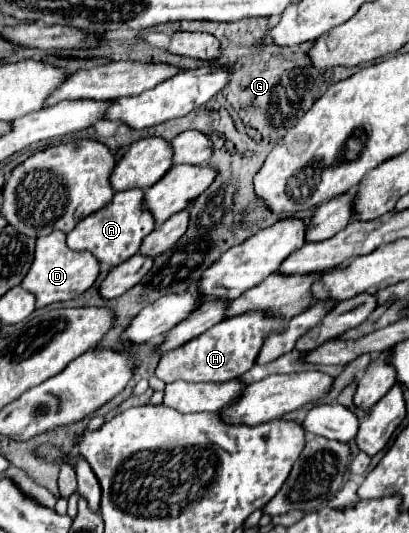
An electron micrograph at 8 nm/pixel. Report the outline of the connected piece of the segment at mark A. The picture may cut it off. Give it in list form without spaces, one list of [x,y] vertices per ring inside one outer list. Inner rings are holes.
[[[130,189],[116,193],[114,199],[102,207],[100,211],[84,217],[74,231],[68,233],[66,243],[72,251],[90,251],[100,263],[108,267],[116,267],[138,253],[142,239],[154,229],[154,219],[148,215],[148,211],[142,209],[142,189]]]

